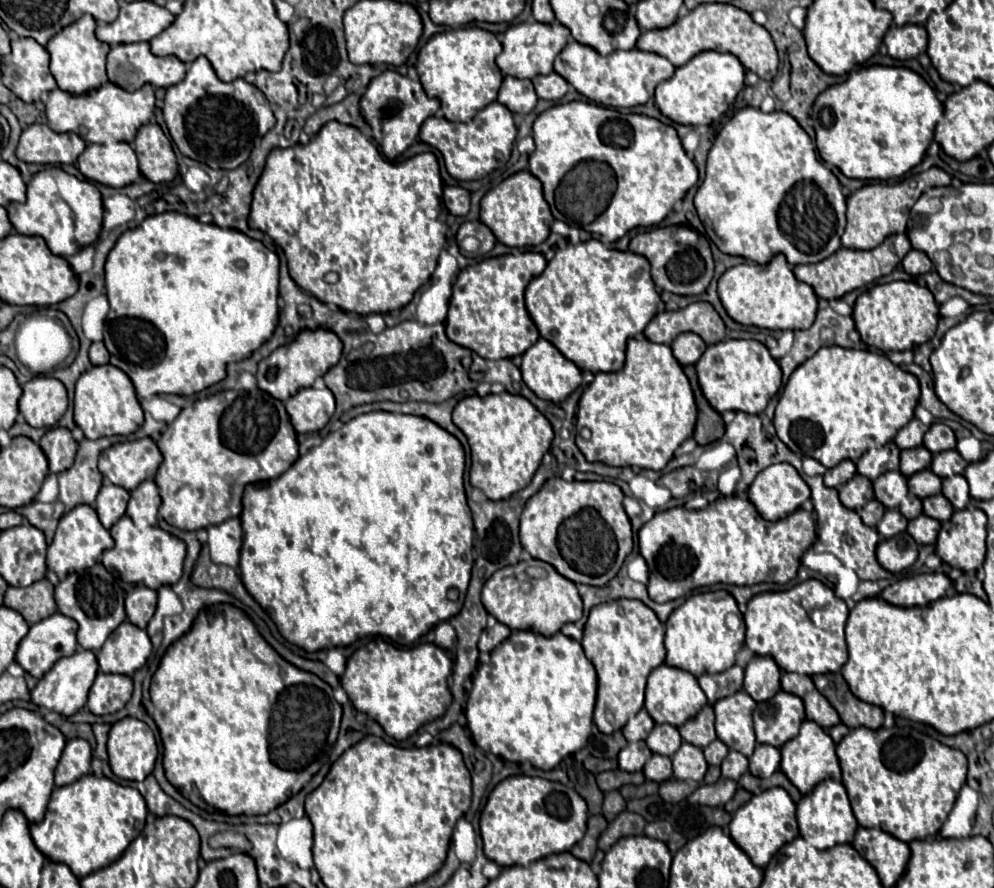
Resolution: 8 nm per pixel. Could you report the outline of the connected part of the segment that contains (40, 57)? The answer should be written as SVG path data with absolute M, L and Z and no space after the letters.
M20 38L12 42L12 52L6 60L10 64L2 64L2 84L22 102L38 102L42 92L56 88L56 80L48 70L50 56L36 40Z

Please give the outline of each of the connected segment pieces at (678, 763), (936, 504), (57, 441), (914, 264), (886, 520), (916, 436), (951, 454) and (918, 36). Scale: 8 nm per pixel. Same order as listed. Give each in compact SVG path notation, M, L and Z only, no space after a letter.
M684 742L672 756L672 768L676 780L696 780L700 782L708 770L704 754L700 748Z
M942 494L926 498L926 500L922 500L922 504L924 504L924 514L932 516L934 520L940 520L940 522L950 520L950 516L954 514L952 504Z
M50 428L42 440L38 442L42 452L48 458L50 464L50 472L58 474L68 470L74 464L74 456L76 456L76 440L72 438L70 430L66 428Z
M910 250L902 260L902 268L910 276L920 276L920 274L926 274L932 270L932 262L928 260L928 256L924 252Z
M886 510L884 512L884 518L876 526L876 530L878 530L880 538L886 540L886 538L892 538L892 536L904 532L906 530L906 524L908 524L908 520L898 510Z
M912 418L904 428L900 428L900 432L896 434L894 442L898 448L916 448L922 444L924 440L924 434L926 434L926 426L918 420L918 418Z
M946 450L946 452L934 454L930 470L936 472L936 476L940 476L940 478L948 478L954 474L962 474L966 464L968 462L956 450Z
M890 26L884 36L884 46L894 60L910 60L926 50L928 34L924 26Z

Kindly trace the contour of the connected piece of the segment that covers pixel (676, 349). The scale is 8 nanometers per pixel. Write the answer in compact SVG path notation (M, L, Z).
M686 332L686 334L680 334L672 344L672 354L674 358L682 364L682 366L688 366L688 364L696 364L700 360L700 356L704 354L706 350L706 344L704 340L698 336L698 334L692 334L692 332Z

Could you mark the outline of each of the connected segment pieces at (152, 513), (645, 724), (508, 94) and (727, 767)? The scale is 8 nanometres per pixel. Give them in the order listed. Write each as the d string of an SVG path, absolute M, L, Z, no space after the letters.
M146 480L136 490L130 492L126 516L130 516L130 520L134 524L156 526L156 522L158 522L158 508L160 508L158 486L152 480Z
M640 710L634 718L628 720L628 724L622 728L622 734L626 736L628 742L636 742L636 740L646 740L646 736L650 734L650 730L654 728L652 718L648 716L646 710Z
M506 76L498 92L498 102L506 106L512 114L528 114L536 106L538 96L530 80L518 80L518 78Z
M730 750L728 756L724 758L722 766L722 776L724 778L732 778L732 780L738 780L744 772L748 772L748 758L736 750Z

